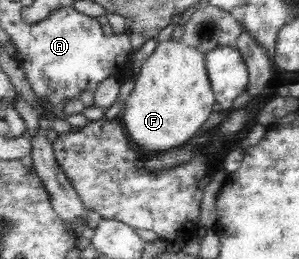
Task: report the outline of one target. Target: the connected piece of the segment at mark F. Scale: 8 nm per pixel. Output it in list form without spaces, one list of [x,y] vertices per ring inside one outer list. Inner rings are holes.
[[[169,38],[159,42],[150,57],[144,61],[135,79],[134,89],[124,105],[120,120],[124,124],[128,139],[136,141],[138,150],[144,153],[162,153],[162,151],[166,152],[166,149],[184,145],[194,135],[200,133],[198,129],[212,113],[215,99],[206,69],[205,53],[200,52],[196,47],[182,43],[180,39]]]

